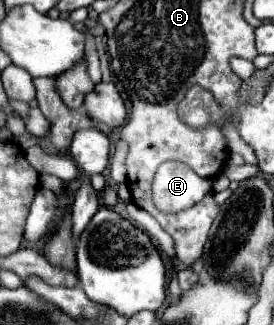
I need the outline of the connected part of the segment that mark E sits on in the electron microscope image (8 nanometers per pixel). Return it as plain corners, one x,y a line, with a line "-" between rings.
168,161
159,166
152,184
152,200
160,212
176,214
192,208
206,194
227,189
230,180
219,174
216,180
206,180
184,163

